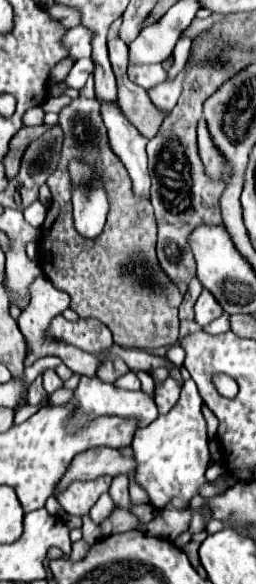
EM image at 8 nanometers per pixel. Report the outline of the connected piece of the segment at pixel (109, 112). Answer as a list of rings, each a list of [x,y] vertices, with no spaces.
[[[101,100],[101,118],[105,122],[105,128],[109,132],[109,144],[111,150],[119,156],[119,160],[125,164],[131,182],[133,182],[133,194],[139,200],[149,198],[151,178],[147,172],[147,152],[145,152],[145,136],[125,120],[125,114],[121,112],[119,104],[105,104]]]

